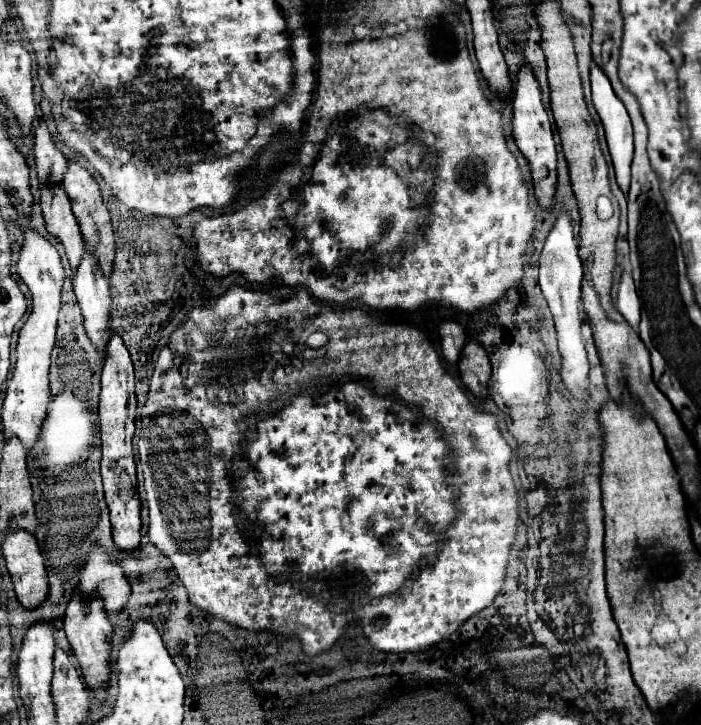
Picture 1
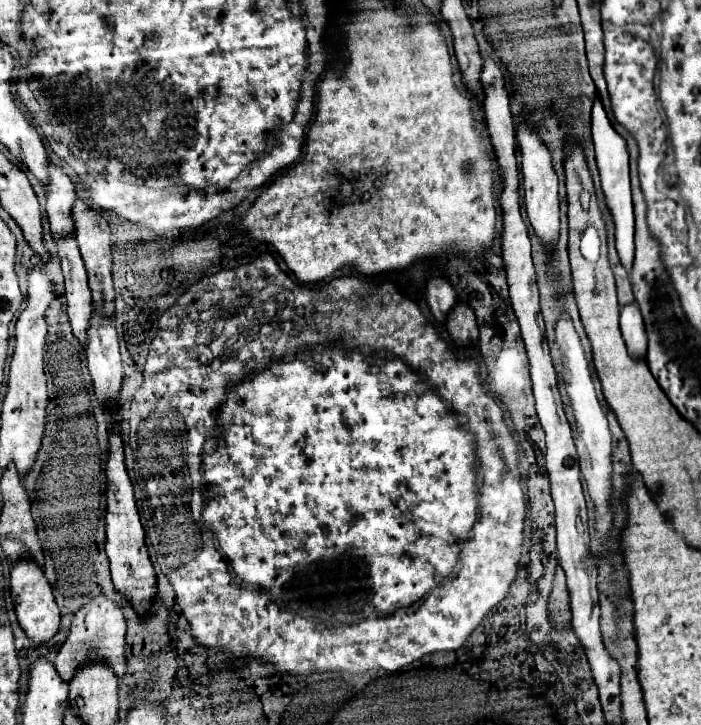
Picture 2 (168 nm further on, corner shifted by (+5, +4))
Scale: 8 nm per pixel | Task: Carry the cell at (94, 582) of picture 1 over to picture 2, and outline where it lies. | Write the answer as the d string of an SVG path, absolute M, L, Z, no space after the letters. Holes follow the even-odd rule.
M104 592L92 596L90 604L84 604L74 614L70 634L58 650L54 666L60 674L60 678L72 680L72 668L76 668L76 664L80 664L80 660L84 660L84 652L88 652L88 648L100 648L100 652L104 652L104 656L108 656L108 664L112 664L116 676L122 676L126 672L126 666L124 666L124 634L126 634L126 620L124 620L124 614L122 614L122 606L112 602Z

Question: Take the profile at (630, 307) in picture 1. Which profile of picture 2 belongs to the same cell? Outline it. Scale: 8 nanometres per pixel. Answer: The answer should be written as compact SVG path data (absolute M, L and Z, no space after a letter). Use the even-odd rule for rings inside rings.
M634 302L620 308L620 330L622 330L622 336L624 336L632 356L638 354L644 358L644 348L646 348L644 322L642 322L640 310Z

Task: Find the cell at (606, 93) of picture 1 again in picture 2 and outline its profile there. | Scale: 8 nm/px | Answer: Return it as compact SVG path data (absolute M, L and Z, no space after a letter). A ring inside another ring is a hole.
M596 98L592 104L592 138L596 148L596 162L600 170L600 182L606 196L606 204L612 212L616 224L616 250L624 268L632 266L632 252L634 252L634 214L632 214L632 196L630 196L630 178L628 178L628 146L626 140L614 130L602 102Z

